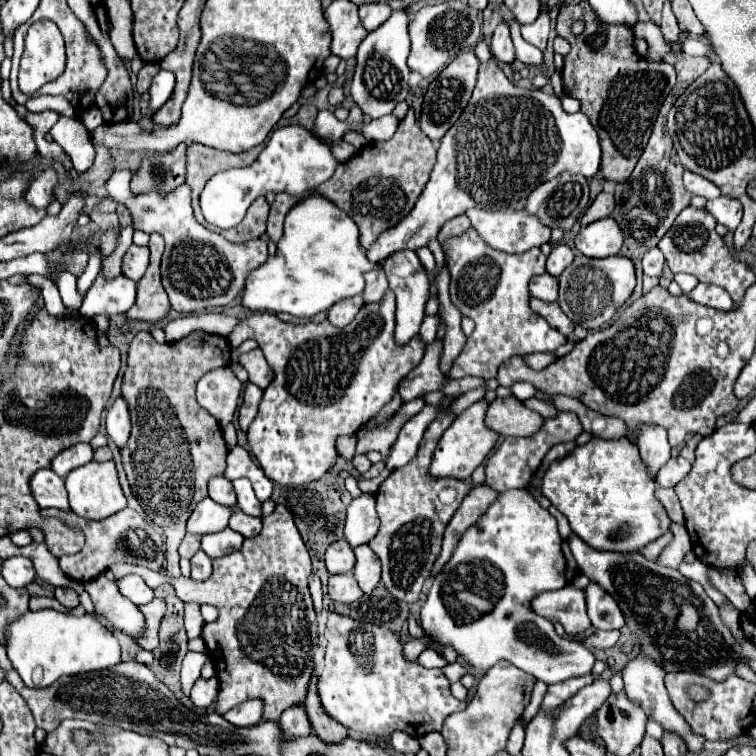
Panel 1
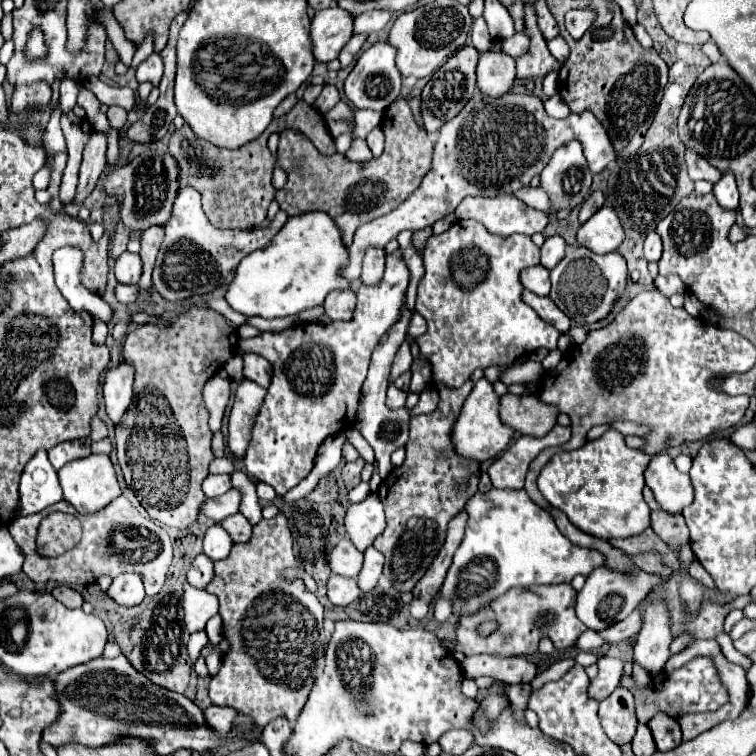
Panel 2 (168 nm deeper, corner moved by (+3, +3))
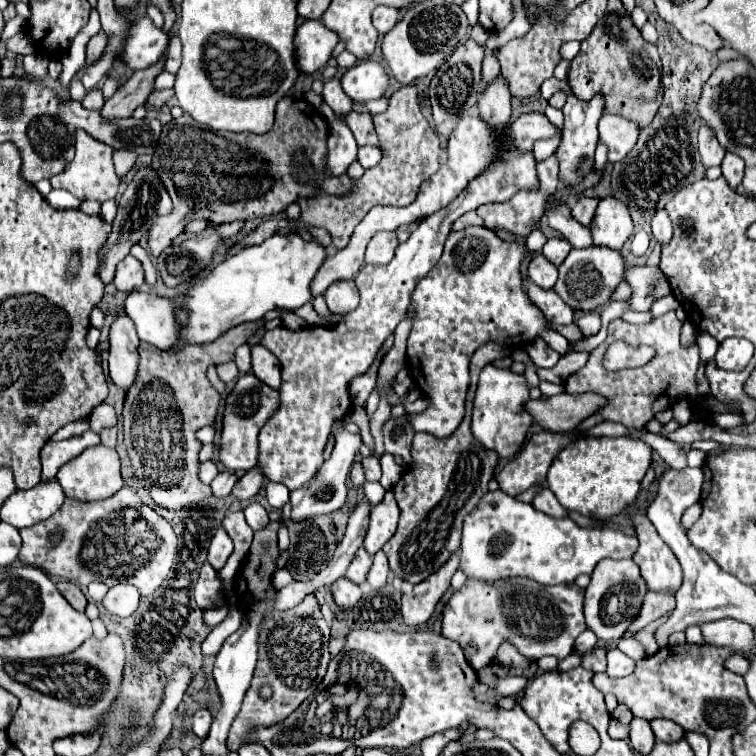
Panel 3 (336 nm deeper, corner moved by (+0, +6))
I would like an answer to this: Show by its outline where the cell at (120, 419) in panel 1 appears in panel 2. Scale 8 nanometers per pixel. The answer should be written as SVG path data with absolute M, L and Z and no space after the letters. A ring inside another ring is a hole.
M124 359L116 367L108 369L104 375L102 393L106 401L106 411L114 423L122 419L128 405L132 403L132 383L134 383L134 367Z

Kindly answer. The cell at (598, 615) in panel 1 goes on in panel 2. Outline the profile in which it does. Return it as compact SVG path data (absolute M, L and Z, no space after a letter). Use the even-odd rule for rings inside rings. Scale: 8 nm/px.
M596 567L588 579L582 591L578 593L576 601L576 615L580 621L592 629L592 631L602 631L622 619L626 619L648 595L648 587L652 587L652 577L644 575L644 571L616 571L610 567Z

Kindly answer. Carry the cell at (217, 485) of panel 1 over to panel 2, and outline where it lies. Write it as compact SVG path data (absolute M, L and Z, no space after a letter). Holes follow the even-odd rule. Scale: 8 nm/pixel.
M208 475L204 479L204 493L208 499L212 497L218 497L218 495L224 495L228 489L232 489L230 485L230 475Z

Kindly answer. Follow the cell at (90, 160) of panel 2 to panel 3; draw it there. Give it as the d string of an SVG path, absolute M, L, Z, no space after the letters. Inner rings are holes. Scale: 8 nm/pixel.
M167 54L155 66L149 66L145 70L135 70L133 76L115 92L115 96L105 102L105 106L101 108L101 116L105 120L129 118L137 106L145 104L147 96L153 92L155 76L163 70L165 58Z

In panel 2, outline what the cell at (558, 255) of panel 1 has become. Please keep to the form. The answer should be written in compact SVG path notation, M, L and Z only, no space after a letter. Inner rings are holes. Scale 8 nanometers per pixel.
M558 235L548 237L544 241L544 245L542 245L542 265L546 269L556 267L562 261L564 253L566 253L566 241L562 237L558 237Z

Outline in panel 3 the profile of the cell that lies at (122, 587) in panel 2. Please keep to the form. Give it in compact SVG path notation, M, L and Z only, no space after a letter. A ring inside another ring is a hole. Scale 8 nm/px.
M115 584L103 598L103 606L115 616L131 616L139 606L139 590L133 584Z

